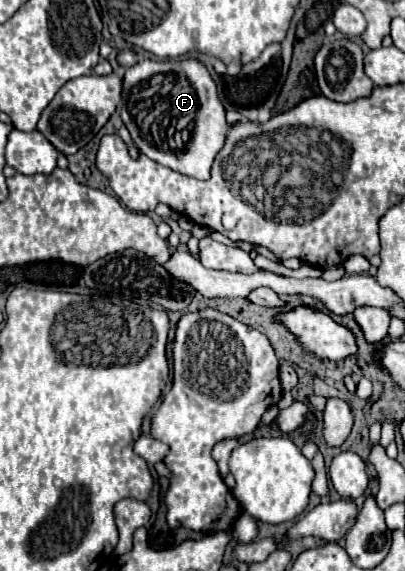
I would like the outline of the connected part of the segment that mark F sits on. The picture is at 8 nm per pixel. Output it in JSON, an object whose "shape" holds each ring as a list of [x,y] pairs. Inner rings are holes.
{"shape":[[[143,60],[125,70],[123,106],[119,114],[135,146],[147,158],[191,178],[209,180],[215,156],[227,134],[225,110],[217,98],[217,86],[207,68],[193,60]]]}

